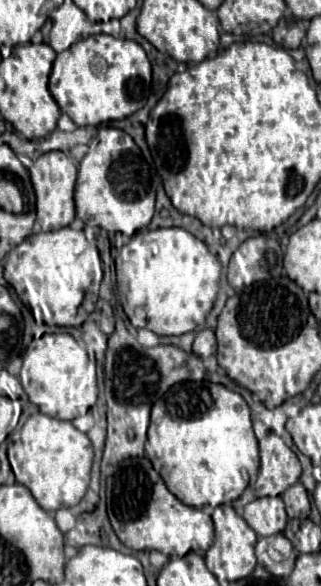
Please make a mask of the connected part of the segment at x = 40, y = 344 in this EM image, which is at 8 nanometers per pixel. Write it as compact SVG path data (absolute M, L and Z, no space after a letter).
M44 334L28 346L18 378L28 400L36 404L42 414L58 420L74 420L76 416L86 414L98 398L96 372L88 368L88 362L86 350L70 334Z

